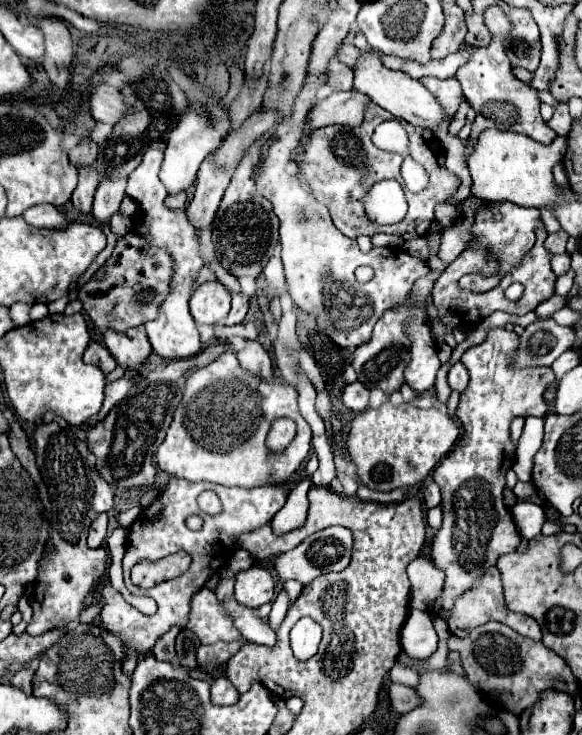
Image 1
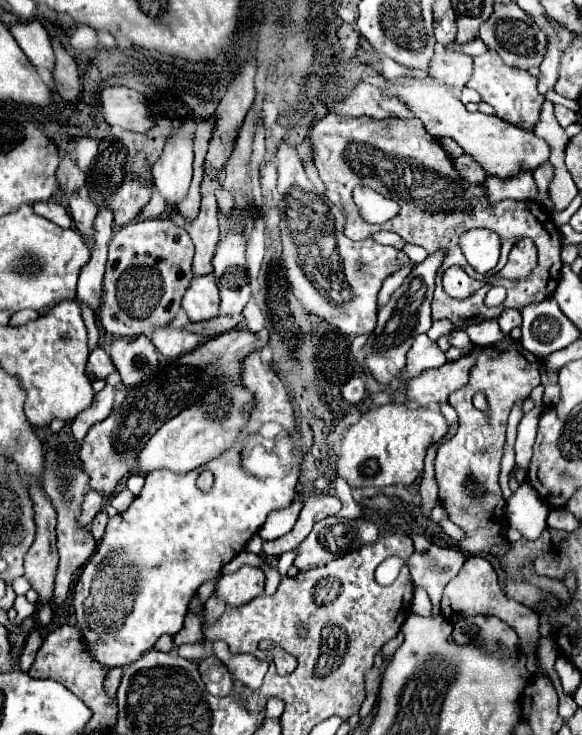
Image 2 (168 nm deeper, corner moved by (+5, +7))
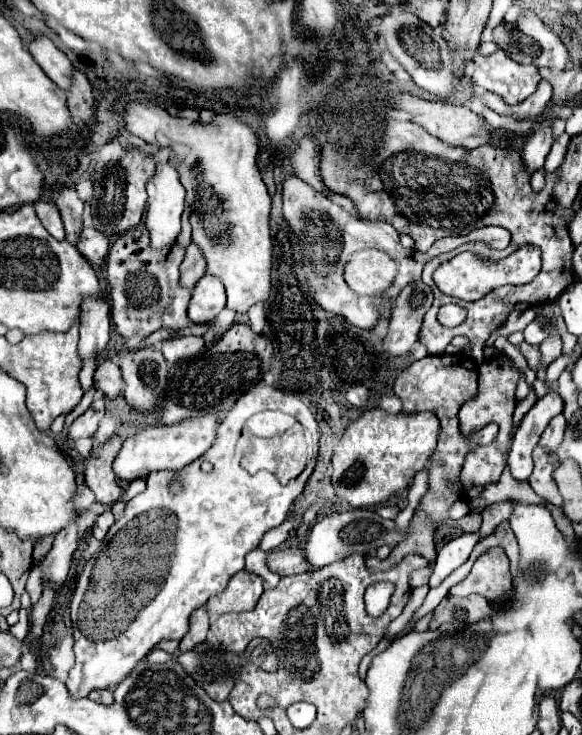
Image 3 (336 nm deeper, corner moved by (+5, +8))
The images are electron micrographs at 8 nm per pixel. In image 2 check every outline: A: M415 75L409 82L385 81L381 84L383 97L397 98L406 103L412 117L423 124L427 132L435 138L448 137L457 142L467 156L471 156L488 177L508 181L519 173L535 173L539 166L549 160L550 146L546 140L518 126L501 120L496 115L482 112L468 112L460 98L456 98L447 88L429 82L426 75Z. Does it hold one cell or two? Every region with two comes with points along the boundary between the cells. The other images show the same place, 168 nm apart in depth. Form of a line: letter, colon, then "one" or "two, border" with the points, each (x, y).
A: one

